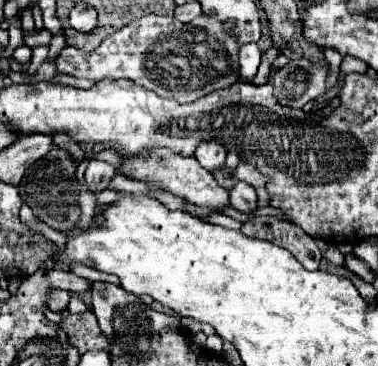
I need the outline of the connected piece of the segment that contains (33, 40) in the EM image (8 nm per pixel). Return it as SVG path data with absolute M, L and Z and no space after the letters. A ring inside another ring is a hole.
M42 30L36 33L26 33L24 34L24 41L26 45L30 48L34 48L36 46L49 46L52 35L47 30Z

